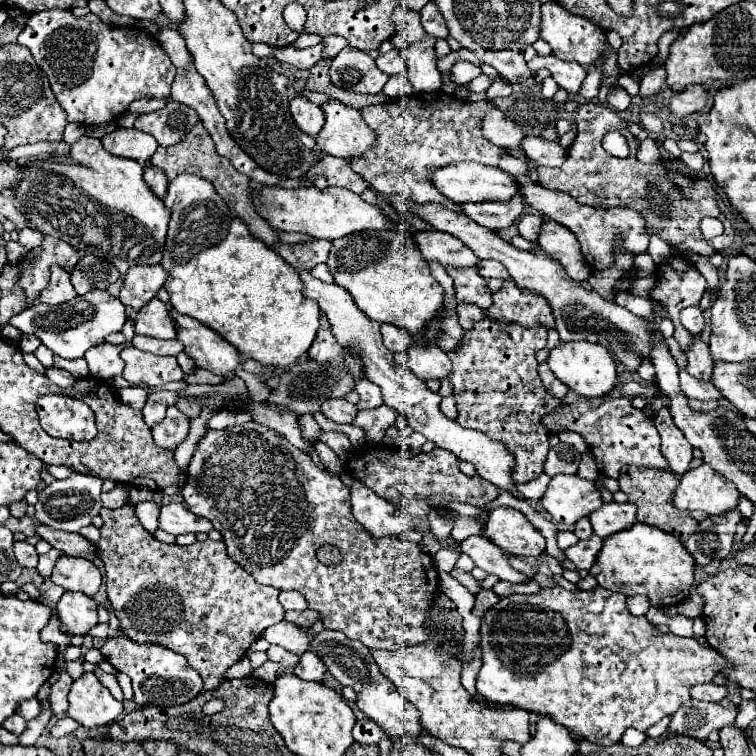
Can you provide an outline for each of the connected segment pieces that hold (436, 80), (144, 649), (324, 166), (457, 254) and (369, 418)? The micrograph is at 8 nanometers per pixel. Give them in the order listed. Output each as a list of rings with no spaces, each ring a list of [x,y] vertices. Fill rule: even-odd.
[[[424,37],[420,41],[408,43],[402,55],[408,61],[408,75],[412,81],[414,91],[430,93],[442,87],[442,75],[436,69],[436,55],[434,55],[434,37]]]
[[[118,631],[118,637],[106,639],[106,643],[100,651],[116,667],[116,671],[122,671],[132,679],[134,701],[138,705],[156,705],[156,707],[182,705],[182,703],[188,703],[190,699],[194,699],[202,691],[202,679],[188,665],[186,657],[182,657],[180,653],[174,653],[166,647],[138,645],[138,643],[132,643],[122,631]]]
[[[320,153],[320,161],[304,177],[312,179],[318,189],[336,185],[336,187],[348,187],[350,191],[354,191],[358,195],[364,189],[368,189],[368,183],[352,171],[348,161],[326,155],[326,153]]]
[[[434,229],[416,231],[414,243],[426,261],[438,261],[444,267],[446,265],[452,265],[452,267],[478,265],[478,257],[468,247],[464,247],[456,237],[450,237],[448,233],[440,233]]]
[[[380,405],[380,407],[370,409],[370,411],[358,411],[354,425],[364,429],[368,443],[380,443],[386,429],[390,425],[394,425],[396,417],[398,417],[396,409],[392,409],[388,405]]]

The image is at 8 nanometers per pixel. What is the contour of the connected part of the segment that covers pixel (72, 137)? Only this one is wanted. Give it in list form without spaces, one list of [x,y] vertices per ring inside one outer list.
[[[68,123],[64,130],[63,141],[65,141],[68,145],[72,145],[85,133],[85,125]]]

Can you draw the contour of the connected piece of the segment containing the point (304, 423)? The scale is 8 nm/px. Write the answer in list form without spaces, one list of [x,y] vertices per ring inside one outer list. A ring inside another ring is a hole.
[[[304,414],[298,417],[298,426],[302,437],[314,443],[319,441],[320,435],[323,433],[323,430],[311,414]]]

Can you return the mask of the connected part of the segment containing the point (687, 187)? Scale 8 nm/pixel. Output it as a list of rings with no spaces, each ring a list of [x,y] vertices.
[[[584,103],[578,109],[576,123],[578,123],[578,135],[566,151],[568,161],[564,161],[564,165],[560,167],[538,167],[540,185],[554,189],[554,191],[564,191],[582,205],[602,205],[602,207],[626,205],[642,213],[648,221],[648,231],[658,233],[672,247],[680,245],[686,239],[686,235],[704,237],[700,231],[700,221],[704,217],[716,217],[724,223],[724,233],[720,237],[708,239],[710,247],[714,247],[716,251],[724,251],[734,243],[734,227],[720,213],[716,191],[708,179],[692,179],[686,175],[678,175],[668,169],[670,165],[668,161],[660,161],[654,165],[642,165],[632,157],[628,159],[610,157],[600,145],[602,137],[608,131],[620,131],[628,139],[630,155],[636,153],[638,139],[628,131],[626,119],[610,111],[604,103]]]

